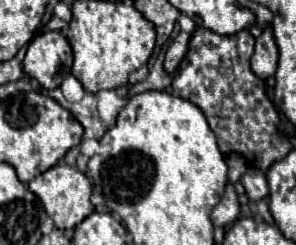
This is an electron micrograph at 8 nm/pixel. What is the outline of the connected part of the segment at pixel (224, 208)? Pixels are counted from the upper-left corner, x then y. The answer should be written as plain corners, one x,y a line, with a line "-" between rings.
229,183
221,201
211,211
211,223
215,227
227,227
237,219
237,215
239,215
239,201
233,191
233,185

